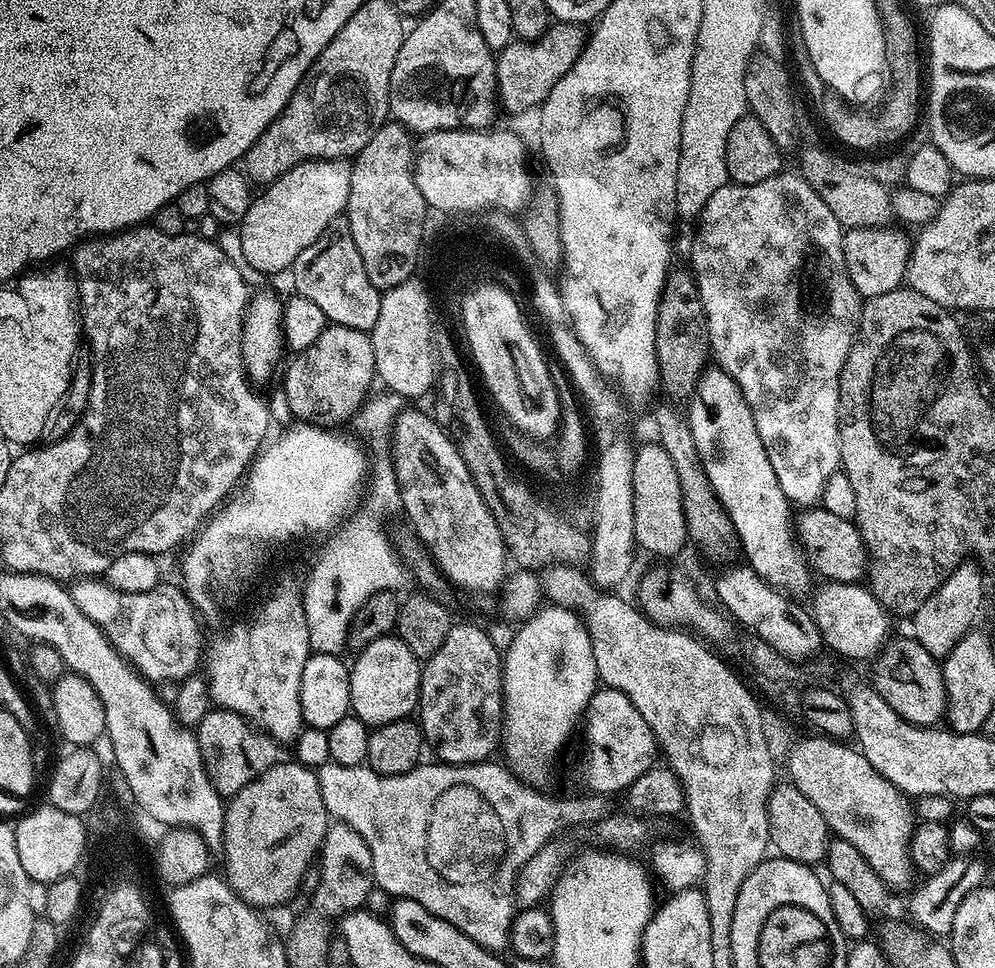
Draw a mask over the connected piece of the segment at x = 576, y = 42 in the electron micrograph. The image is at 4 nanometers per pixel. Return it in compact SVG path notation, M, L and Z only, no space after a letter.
M555 21L541 36L533 40L519 38L499 49L496 56L496 89L501 109L515 115L539 107L554 88L554 83L570 70L581 56L586 39L585 29L578 24Z

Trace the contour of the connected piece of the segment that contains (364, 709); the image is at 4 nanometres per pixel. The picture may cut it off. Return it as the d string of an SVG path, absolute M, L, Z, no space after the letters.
M393 634L383 636L362 651L355 653L351 661L348 681L350 682L350 702L352 703L351 715L357 716L369 729L381 728L384 724L407 720L417 711L420 703L420 669L422 661L414 654L410 654L410 646L400 641L400 637Z

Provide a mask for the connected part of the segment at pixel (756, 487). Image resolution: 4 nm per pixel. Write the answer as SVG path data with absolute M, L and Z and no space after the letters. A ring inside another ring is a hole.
M708 366L688 406L686 419L694 434L694 446L714 494L734 526L739 547L744 547L743 559L772 588L800 598L814 581L814 573L794 527L793 505L778 486L778 474L766 458L766 446L762 446L754 414L738 382L719 366Z

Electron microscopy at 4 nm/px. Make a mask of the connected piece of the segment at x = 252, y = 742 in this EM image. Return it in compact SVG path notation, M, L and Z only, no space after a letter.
M213 707L206 718L195 725L194 731L210 782L224 798L238 794L252 779L270 770L282 756L281 745L264 728L253 726L247 716L239 716L228 708Z

